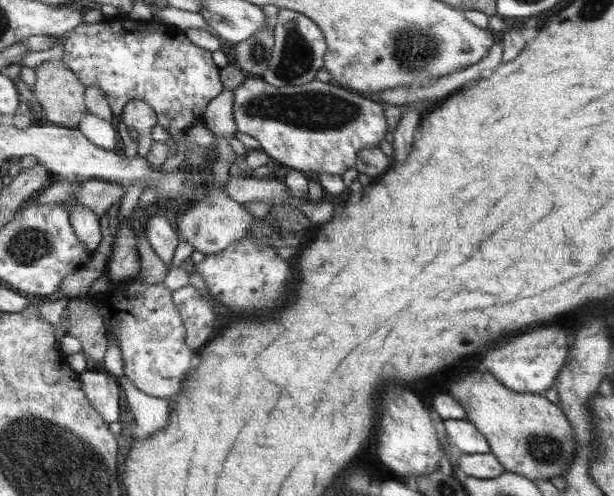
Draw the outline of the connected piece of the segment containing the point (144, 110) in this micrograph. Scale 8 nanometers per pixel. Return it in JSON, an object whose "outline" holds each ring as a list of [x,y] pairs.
{"outline":[[[133,99],[124,107],[120,118],[127,128],[131,127],[137,132],[138,154],[146,157],[155,142],[152,137],[153,128],[159,123],[153,107],[143,99]]]}

